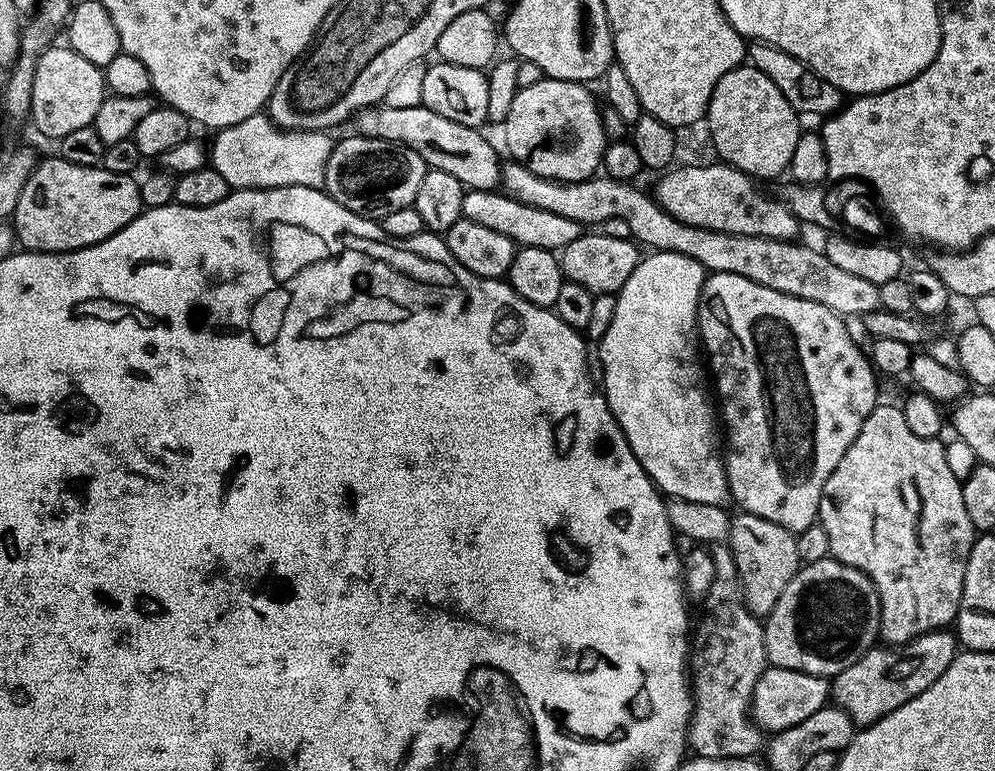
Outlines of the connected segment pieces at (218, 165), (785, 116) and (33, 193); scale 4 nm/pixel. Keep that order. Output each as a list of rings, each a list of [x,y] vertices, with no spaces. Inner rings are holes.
[[[257,114],[229,128],[219,129],[210,144],[210,167],[226,178],[229,189],[289,188],[323,189],[326,162],[334,147],[328,132],[285,132],[267,114]]]
[[[741,66],[727,72],[718,82],[718,86],[714,86],[706,119],[713,144],[723,163],[730,164],[747,176],[759,178],[761,181],[768,180],[771,176],[783,177],[787,173],[790,158],[794,158],[794,146],[798,146],[798,138],[802,131],[801,117],[790,106],[790,102],[786,102],[782,90],[778,90],[778,86],[774,86],[774,82],[770,82],[770,78],[762,74],[762,70]]]
[[[52,154],[49,160],[41,159],[30,178],[26,178],[26,186],[22,186],[22,195],[18,197],[18,206],[10,217],[10,223],[21,249],[30,252],[73,252],[110,238],[141,211],[140,186],[135,175],[114,174],[102,166],[78,166],[74,162],[66,162],[59,154]]]

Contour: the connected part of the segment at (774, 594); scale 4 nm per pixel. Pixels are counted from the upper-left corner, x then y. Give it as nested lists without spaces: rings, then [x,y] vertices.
[[[741,511],[736,515],[730,519],[726,543],[736,563],[742,602],[757,618],[767,618],[774,610],[774,602],[782,598],[782,590],[786,590],[794,574],[802,567],[802,562],[798,558],[796,533],[786,530],[786,526],[778,526],[778,522],[758,518],[749,512]]]

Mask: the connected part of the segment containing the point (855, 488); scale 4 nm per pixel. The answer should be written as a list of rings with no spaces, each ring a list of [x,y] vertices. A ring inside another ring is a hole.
[[[877,403],[876,409],[862,422],[862,430],[858,430],[858,438],[842,454],[842,462],[834,466],[834,474],[826,478],[826,486],[822,490],[820,499],[820,514],[818,523],[826,530],[826,538],[830,538],[829,557],[846,566],[854,566],[862,570],[874,582],[876,592],[880,596],[880,636],[883,643],[888,646],[906,646],[914,638],[925,636],[927,632],[944,630],[956,619],[956,611],[962,598],[962,586],[964,585],[964,575],[966,574],[966,562],[970,558],[972,542],[978,533],[972,527],[970,517],[966,515],[966,506],[962,502],[961,481],[954,478],[954,473],[950,466],[946,466],[945,441],[937,438],[918,438],[918,434],[910,431],[910,426],[906,426],[903,407],[892,404]]]

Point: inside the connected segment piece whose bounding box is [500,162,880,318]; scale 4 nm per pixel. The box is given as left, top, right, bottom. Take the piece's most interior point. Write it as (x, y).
(791, 268)

